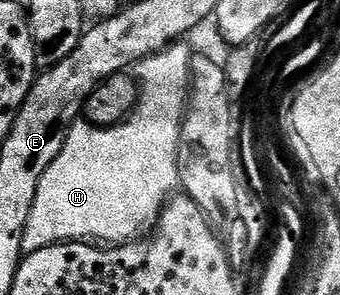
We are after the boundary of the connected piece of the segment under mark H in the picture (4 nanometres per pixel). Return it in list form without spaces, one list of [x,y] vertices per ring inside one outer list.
[[[176,43],[162,53],[155,53],[138,62],[139,103],[123,124],[101,129],[80,119],[67,130],[61,155],[57,155],[57,159],[49,163],[49,171],[41,175],[37,199],[33,199],[33,211],[29,211],[29,223],[25,223],[24,254],[69,241],[130,243],[154,230],[163,206],[180,188],[179,147],[183,135],[183,115],[187,111],[192,60],[193,53],[183,43]]]

